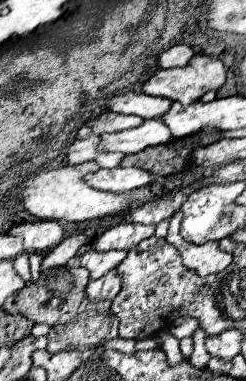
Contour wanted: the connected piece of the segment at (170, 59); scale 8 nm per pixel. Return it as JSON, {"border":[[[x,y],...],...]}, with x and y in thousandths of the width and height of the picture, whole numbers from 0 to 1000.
{"border":[[[707,118],[691,129],[675,129],[667,139],[650,139],[634,150],[634,165],[650,181],[691,181],[691,176],[748,176],[780,144],[797,144],[797,134],[764,118]]]}

